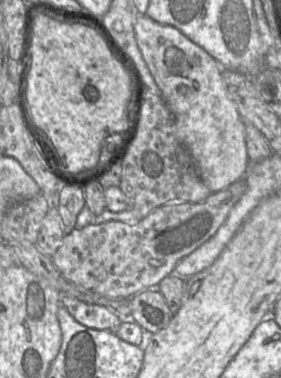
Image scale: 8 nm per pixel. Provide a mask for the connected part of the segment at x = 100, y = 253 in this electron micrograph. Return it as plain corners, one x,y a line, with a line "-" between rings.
241,178
219,192
212,192
202,202
164,204
151,211
136,225
108,221
97,225
90,223
81,229
75,228
65,236
51,260
56,269
68,281
111,299
129,299
142,290
157,287
161,280
173,274
174,268
180,260
217,232
246,189
246,179

